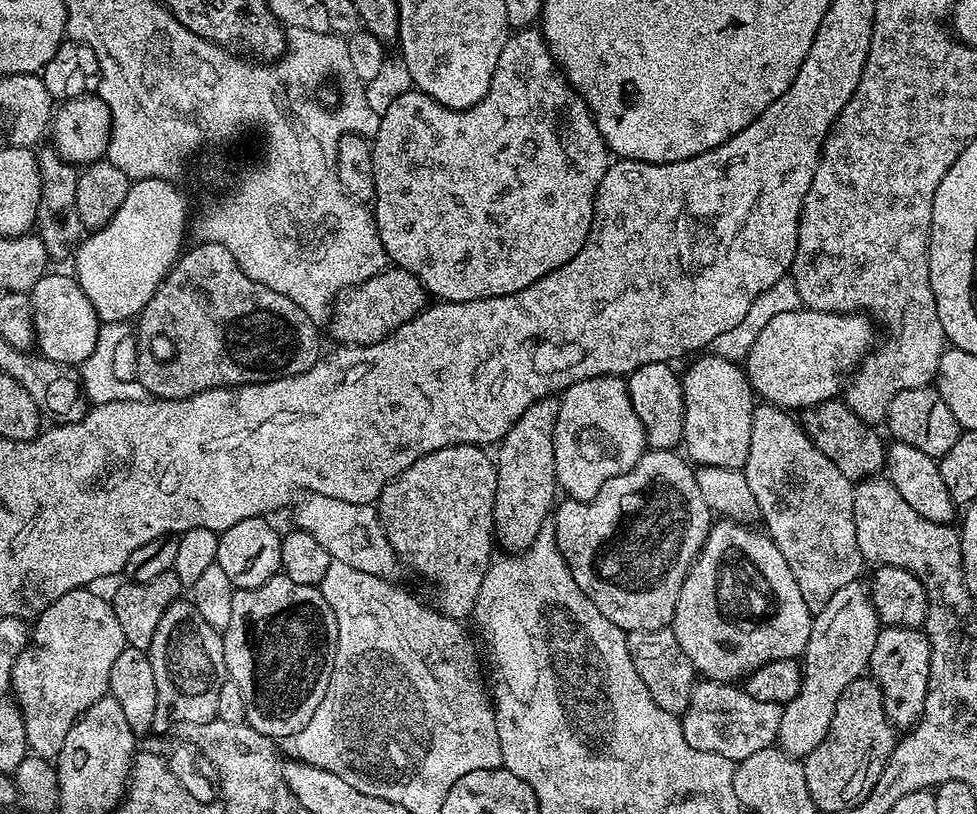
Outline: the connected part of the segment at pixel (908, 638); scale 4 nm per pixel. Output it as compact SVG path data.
M902 626L881 627L874 642L874 654L870 654L868 672L880 688L886 718L891 722L893 729L911 729L923 714L930 682L931 653L928 638L921 629Z

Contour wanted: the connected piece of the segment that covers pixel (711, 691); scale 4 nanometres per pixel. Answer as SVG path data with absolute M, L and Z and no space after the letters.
M700 678L692 688L680 725L694 750L722 754L722 758L739 762L777 743L778 722L782 722L781 705L760 702L735 683Z

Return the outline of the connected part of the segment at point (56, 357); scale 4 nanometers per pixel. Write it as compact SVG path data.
M52 270L32 287L30 299L32 321L36 327L35 347L39 355L59 364L82 365L94 352L102 321L94 306L90 306L90 298L86 298L80 283L71 275L63 276Z

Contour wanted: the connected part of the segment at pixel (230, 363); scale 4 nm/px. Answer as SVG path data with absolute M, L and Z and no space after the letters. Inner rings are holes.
M196 242L193 245L189 252L188 249L181 251L180 255L176 257L176 263L172 265L166 278L160 283L158 290L150 298L150 302L146 302L146 306L138 317L140 337L136 340L136 372L134 372L134 376L140 381L149 397L162 400L181 400L211 388L241 388L243 384L265 384L283 376L293 376L299 372L305 372L321 359L320 336L316 333L317 321L311 320L306 314L306 310L302 310L302 306L290 302L290 298L286 298L286 294L278 294L278 290L270 290L270 286L266 286L262 282L254 282L254 278L250 278L240 269L234 254L230 254L230 250L226 250L226 246L203 242Z

